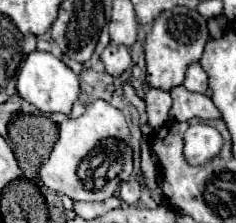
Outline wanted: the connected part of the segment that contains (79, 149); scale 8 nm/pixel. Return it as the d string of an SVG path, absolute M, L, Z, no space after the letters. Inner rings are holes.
M95 101L91 105L87 105L87 111L77 117L77 119L71 119L67 117L61 125L59 125L59 139L49 155L49 159L41 165L41 181L51 189L51 191L57 191L57 193L63 193L63 195L69 195L73 201L105 201L109 199L121 185L121 181L127 181L129 175L131 175L131 133L129 133L129 127L127 127L127 121L123 117L123 113L119 109L115 109L113 105L109 105L107 101ZM91 153L105 153L107 157L105 159L117 159L117 175L113 181L107 181L107 185L99 191L91 191L91 189L85 189L83 181L77 177L77 165L81 163L83 157L89 157Z

